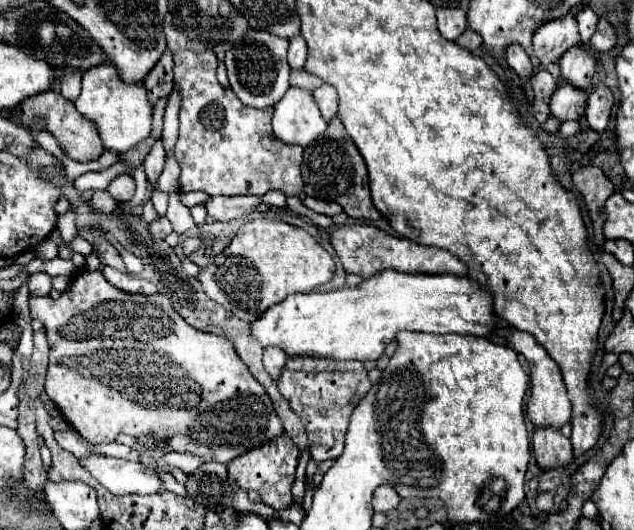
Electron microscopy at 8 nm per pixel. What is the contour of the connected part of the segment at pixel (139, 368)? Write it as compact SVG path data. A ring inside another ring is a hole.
M80 270L74 280L70 282L70 286L60 292L58 298L50 298L50 296L28 296L28 306L30 306L30 318L32 320L40 320L42 326L46 328L46 338L50 344L50 362L48 362L48 374L46 374L46 384L44 390L48 394L48 398L56 404L56 408L62 412L62 416L66 418L66 422L70 422L74 426L74 430L80 432L82 438L90 440L92 444L102 444L102 442L114 442L118 438L118 434L130 434L130 436L154 436L158 440L158 444L154 444L152 450L172 450L172 452L180 452L180 454L192 454L202 458L204 462L220 462L220 464L228 464L230 460L242 456L242 452L248 452L252 448L258 448L262 444L266 444L268 440L274 440L278 436L284 434L282 422L274 412L272 400L268 398L266 390L260 386L260 382L250 374L248 366L238 358L234 346L216 334L206 334L200 332L196 328L192 328L190 324L186 324L178 312L172 308L168 296L164 294L154 294L154 296L144 296L144 294L128 294L122 292L114 286L110 286L110 282L102 276L100 270ZM196 384L200 384L200 402L196 406Z

